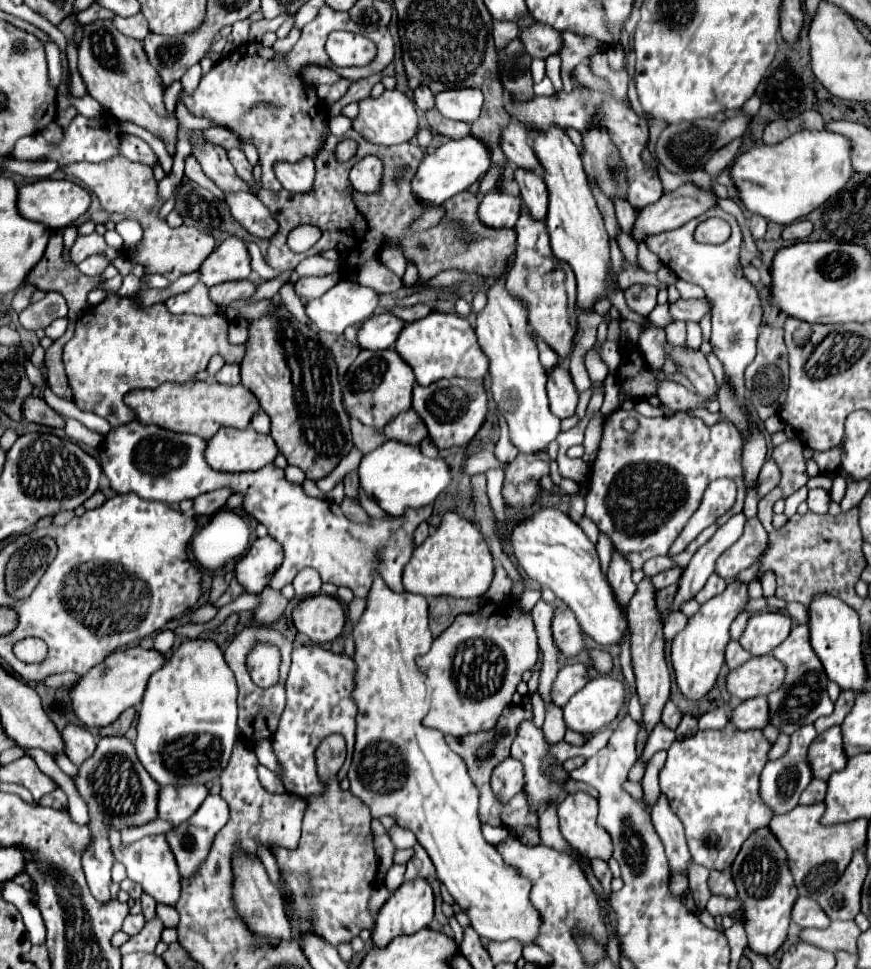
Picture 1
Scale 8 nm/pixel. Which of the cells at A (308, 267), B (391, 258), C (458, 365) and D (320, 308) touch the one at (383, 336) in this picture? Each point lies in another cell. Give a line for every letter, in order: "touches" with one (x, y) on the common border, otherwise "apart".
A: apart
B: apart
C: touches (399, 334)
D: touches (365, 320)

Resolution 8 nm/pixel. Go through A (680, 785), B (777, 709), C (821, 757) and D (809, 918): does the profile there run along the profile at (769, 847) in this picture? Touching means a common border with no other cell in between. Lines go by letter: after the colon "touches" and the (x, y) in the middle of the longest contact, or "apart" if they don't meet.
A: touches (744, 841)
B: apart
C: apart
D: touches (792, 911)

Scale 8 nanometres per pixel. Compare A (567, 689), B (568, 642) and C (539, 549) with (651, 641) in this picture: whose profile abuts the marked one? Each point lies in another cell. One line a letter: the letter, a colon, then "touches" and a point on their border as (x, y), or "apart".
A: apart
B: apart
C: touches (627, 622)

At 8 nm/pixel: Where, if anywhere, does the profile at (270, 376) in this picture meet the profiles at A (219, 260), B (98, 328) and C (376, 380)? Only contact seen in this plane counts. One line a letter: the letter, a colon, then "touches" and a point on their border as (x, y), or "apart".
A: apart
B: touches (244, 353)
C: touches (342, 399)

